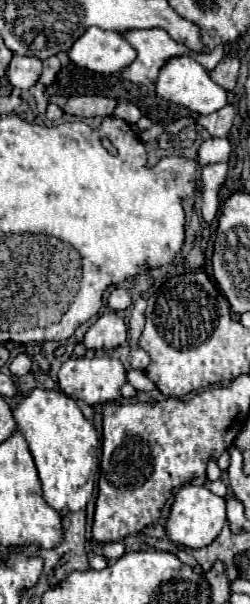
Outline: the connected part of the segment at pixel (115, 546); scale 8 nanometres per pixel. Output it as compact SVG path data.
M110 542L110 544L104 544L104 550L102 554L108 558L108 560L116 560L124 554L124 544L122 542Z

